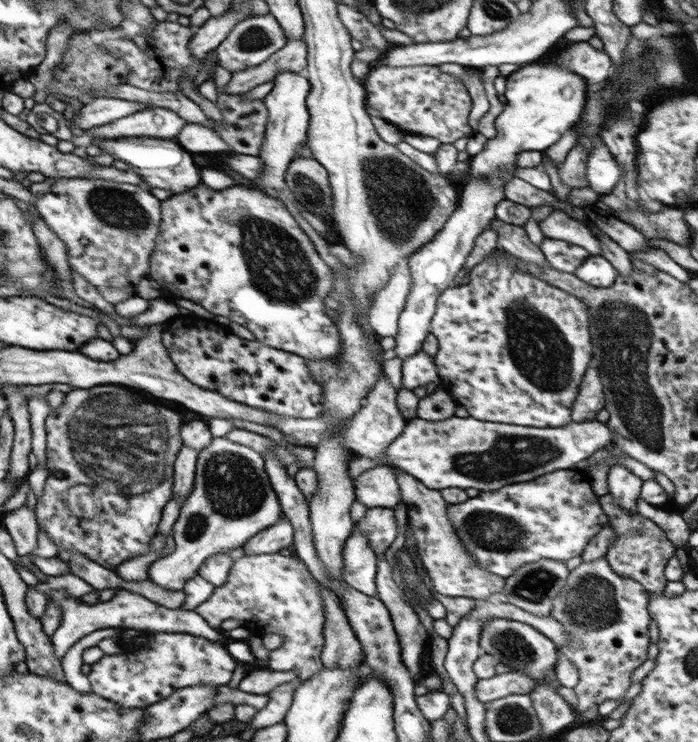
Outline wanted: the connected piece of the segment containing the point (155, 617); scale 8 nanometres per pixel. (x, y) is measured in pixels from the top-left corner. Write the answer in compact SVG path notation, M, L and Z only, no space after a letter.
M133 586L120 588L118 593L109 601L98 602L94 605L87 605L82 601L78 601L78 598L64 593L61 590L50 591L48 596L48 601L56 602L62 608L60 626L51 636L51 641L55 648L55 655L60 660L64 658L65 654L80 638L100 628L122 627L124 630L131 628L145 632L188 633L216 643L219 643L222 638L220 631L208 626L195 610L160 606L144 598L141 594L136 594Z

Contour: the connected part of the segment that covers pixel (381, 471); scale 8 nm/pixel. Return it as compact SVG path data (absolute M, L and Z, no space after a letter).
M378 465L378 468L360 474L353 482L355 500L368 507L395 506L402 500L400 485L396 473L388 465Z

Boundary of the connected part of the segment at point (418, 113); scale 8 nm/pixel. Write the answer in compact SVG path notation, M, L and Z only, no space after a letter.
M437 66L372 67L362 83L367 92L367 106L378 110L381 118L406 133L430 136L441 144L454 144L460 138L474 135L469 123L473 102L466 85L459 78L440 72Z

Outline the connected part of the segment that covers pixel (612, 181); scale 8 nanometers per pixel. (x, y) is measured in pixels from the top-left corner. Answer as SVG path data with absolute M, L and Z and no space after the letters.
M600 138L590 139L590 141L595 149L587 158L587 181L590 188L601 198L611 192L625 172L618 166L619 162L614 160L615 156Z

